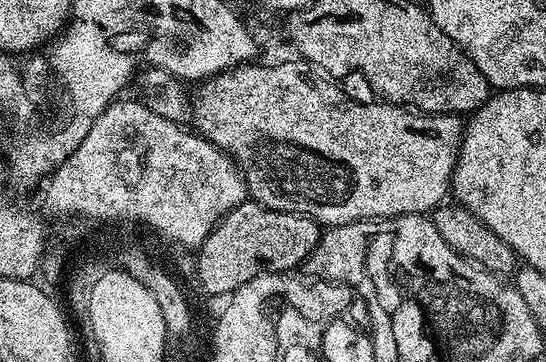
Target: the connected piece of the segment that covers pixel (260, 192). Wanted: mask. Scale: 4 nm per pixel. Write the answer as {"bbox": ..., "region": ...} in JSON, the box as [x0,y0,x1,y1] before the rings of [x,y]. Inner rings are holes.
{"bbox":[189,57,464,228],"region":[[[295,57],[292,63],[275,63],[272,67],[262,67],[259,61],[252,61],[238,67],[230,67],[228,71],[222,71],[211,79],[202,80],[200,87],[203,88],[193,95],[189,119],[191,123],[195,122],[193,127],[198,134],[234,159],[235,166],[242,171],[244,179],[247,180],[248,196],[263,207],[274,211],[288,211],[294,215],[307,215],[324,228],[359,223],[362,219],[391,219],[395,215],[418,215],[434,211],[448,198],[451,191],[451,174],[455,172],[459,147],[463,143],[464,120],[457,115],[417,111],[406,105],[386,101],[358,103],[357,100],[350,99],[335,83],[338,82],[313,69],[310,63],[299,57]]]}

